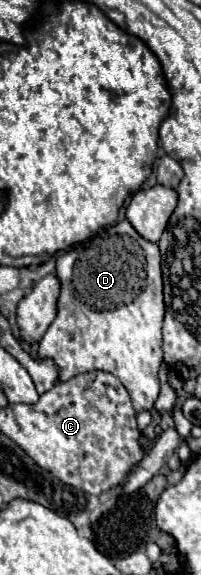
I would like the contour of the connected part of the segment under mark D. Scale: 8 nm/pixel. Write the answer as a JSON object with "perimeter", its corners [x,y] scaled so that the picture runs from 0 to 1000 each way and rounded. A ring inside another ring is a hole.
{"perimeter":[[[612,383],[572,393],[493,400],[423,424],[383,424],[284,449],[274,480],[303,490],[303,508],[284,522],[284,550],[234,570],[194,595],[184,619],[204,626],[244,623],[284,637],[294,664],[323,664],[383,650],[512,643],[552,647],[602,661],[652,689],[672,717],[751,713],[791,689],[791,640],[811,633],[801,609],[801,563],[821,546],[811,529],[811,494],[801,494],[801,442],[791,428],[721,417],[672,403],[672,397]]]}

